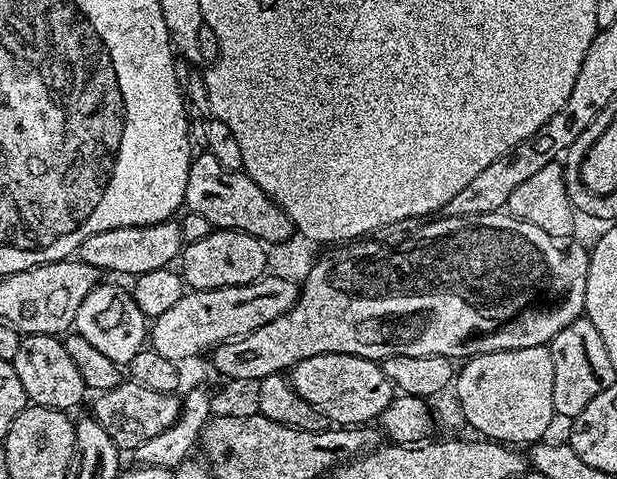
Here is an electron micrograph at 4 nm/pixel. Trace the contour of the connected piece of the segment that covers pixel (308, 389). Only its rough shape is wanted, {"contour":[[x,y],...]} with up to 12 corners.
{"contour":[[312,355],[290,385],[327,422],[362,427],[396,390],[360,355]]}

